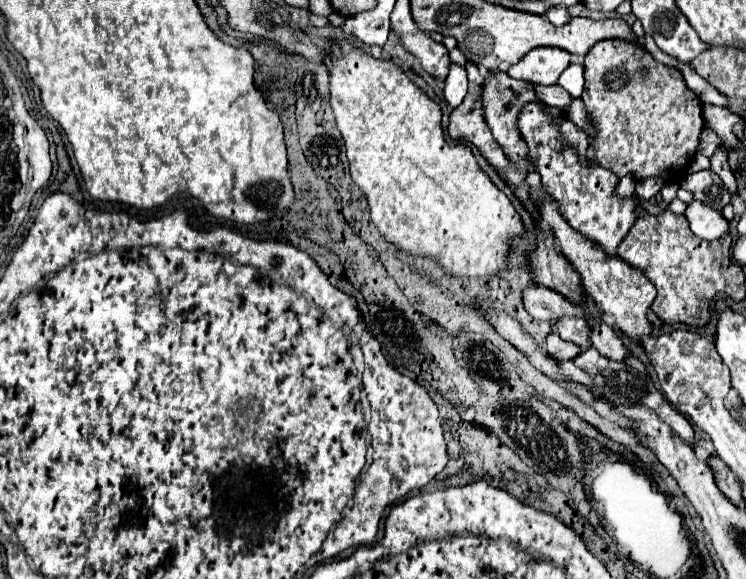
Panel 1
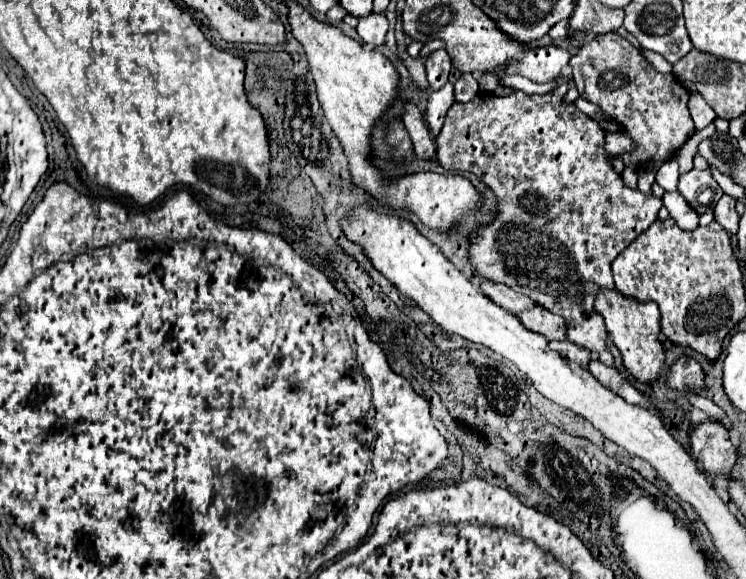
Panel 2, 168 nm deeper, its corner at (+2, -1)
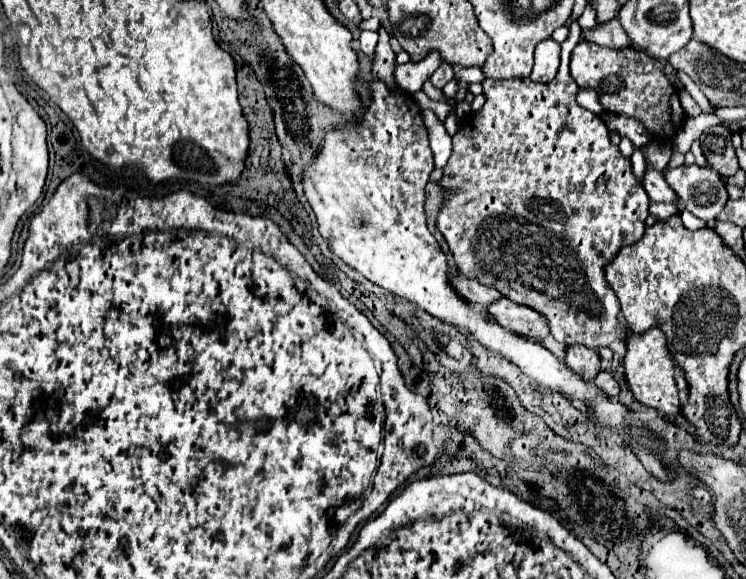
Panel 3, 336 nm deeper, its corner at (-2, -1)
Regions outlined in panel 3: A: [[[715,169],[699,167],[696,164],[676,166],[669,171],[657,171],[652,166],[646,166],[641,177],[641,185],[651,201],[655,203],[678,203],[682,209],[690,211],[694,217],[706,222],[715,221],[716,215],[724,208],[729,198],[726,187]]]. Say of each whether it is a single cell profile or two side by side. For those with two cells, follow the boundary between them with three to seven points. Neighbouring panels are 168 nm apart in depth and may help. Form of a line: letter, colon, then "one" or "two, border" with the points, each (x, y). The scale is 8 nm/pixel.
A: two, border (665, 172), (663, 175), (664, 180), (675, 194), (678, 202)

